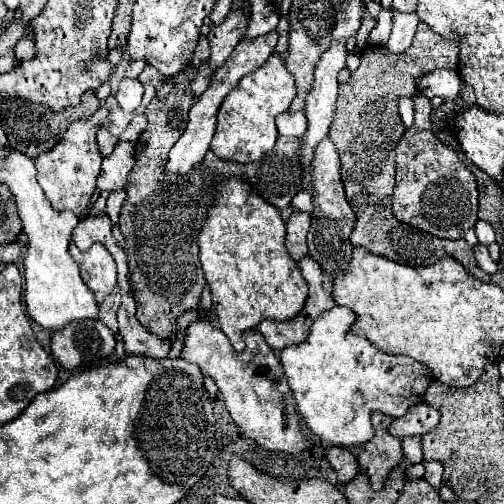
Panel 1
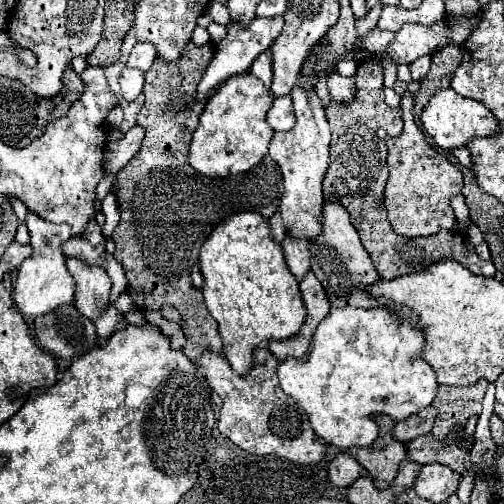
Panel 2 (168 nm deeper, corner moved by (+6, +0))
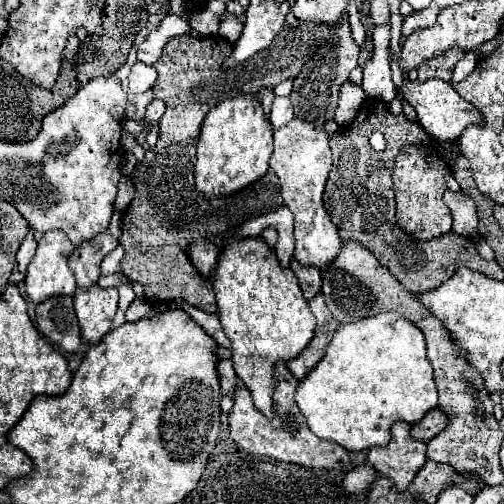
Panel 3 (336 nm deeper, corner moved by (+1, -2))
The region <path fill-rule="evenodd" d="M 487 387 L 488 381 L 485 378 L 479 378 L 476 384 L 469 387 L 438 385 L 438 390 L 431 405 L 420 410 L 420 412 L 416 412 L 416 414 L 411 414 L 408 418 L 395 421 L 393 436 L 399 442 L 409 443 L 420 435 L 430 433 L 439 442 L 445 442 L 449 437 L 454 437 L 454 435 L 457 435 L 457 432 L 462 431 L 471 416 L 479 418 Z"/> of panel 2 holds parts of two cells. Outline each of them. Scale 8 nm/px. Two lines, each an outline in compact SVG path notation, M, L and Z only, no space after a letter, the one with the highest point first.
M479 378L476 384L469 387L438 385L431 404L438 414L430 434L439 442L445 442L462 431L471 416L479 418L487 387L485 378Z
M429 405L425 409L411 414L408 418L401 421L395 421L393 436L402 443L409 443L420 435L429 434L433 429L437 410Z

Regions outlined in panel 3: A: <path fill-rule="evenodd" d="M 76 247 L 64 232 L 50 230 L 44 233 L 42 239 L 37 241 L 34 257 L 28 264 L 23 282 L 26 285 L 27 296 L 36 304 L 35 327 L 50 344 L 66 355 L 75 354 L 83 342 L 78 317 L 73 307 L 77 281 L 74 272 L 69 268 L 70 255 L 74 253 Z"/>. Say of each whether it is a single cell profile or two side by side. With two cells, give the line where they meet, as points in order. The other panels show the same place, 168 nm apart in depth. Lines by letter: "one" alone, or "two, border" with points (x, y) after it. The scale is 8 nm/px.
A: two, border (72, 295), (54, 294), (36, 305)

